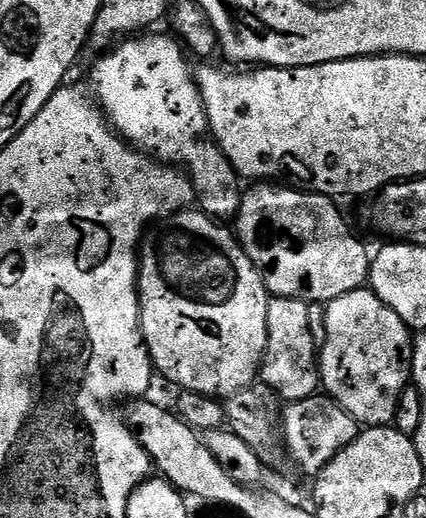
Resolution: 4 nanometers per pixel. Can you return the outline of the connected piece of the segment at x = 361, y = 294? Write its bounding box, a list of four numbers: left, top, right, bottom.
[319,286,410,425]

